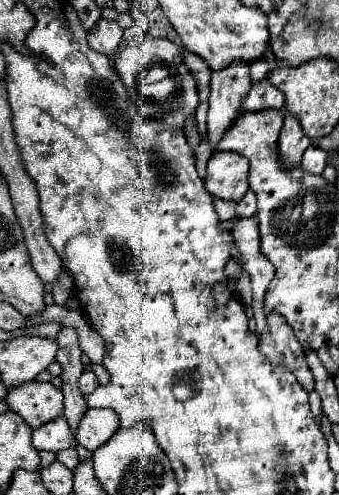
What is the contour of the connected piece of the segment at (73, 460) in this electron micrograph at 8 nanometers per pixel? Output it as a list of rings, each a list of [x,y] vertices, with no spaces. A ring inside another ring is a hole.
[[[67,448],[67,450],[57,452],[57,460],[61,464],[65,464],[69,470],[73,470],[79,464],[79,456],[77,456],[77,450],[75,448]]]

